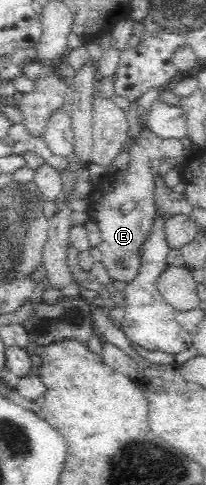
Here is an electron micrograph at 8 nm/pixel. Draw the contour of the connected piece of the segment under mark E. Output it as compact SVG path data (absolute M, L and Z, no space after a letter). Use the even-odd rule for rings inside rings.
M149 128L142 129L140 137L128 150L131 160L124 177L125 182L101 180L101 184L97 184L97 190L93 192L93 196L89 196L90 216L99 223L103 234L103 242L99 246L100 260L106 268L111 282L130 283L137 278L141 266L141 252L143 252L145 242L153 235L157 208L158 170L165 161L161 151L161 141ZM126 201L135 202L135 207L131 212L123 214L121 204L125 204ZM119 260L128 263L127 270L121 272L116 269L114 264Z

